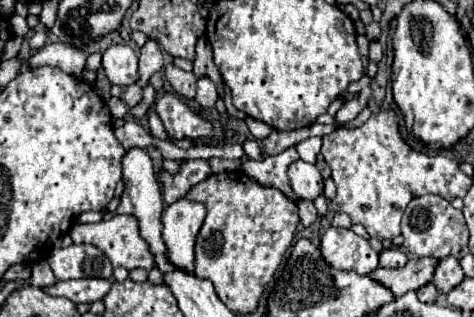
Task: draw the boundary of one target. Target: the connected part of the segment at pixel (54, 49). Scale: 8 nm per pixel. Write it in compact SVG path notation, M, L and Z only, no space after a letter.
M49 43L41 51L31 55L25 65L31 71L37 67L45 67L45 65L59 67L67 75L81 77L81 71L85 69L85 61L87 61L87 53L83 49L71 47L65 43Z

